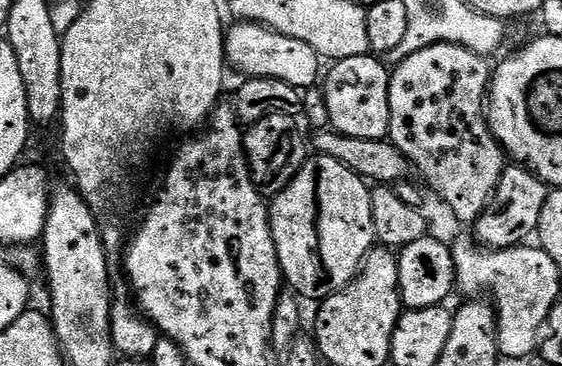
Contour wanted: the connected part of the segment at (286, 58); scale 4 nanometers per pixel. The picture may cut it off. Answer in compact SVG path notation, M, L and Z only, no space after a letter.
M242 22L240 25L233 25L228 28L225 37L225 58L237 71L242 71L242 76L252 77L254 79L278 79L279 81L287 81L287 85L292 87L300 87L302 89L313 89L318 86L319 80L323 75L323 60L317 54L315 49L311 49L311 45L307 45L307 41L302 39L292 39L278 31L272 31L270 27L262 27L256 23Z

